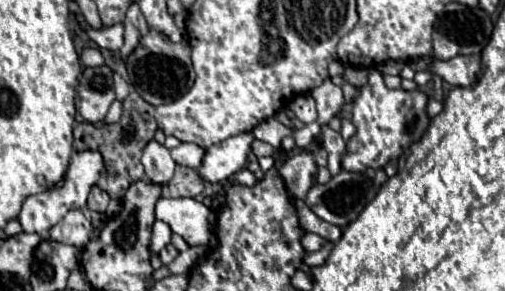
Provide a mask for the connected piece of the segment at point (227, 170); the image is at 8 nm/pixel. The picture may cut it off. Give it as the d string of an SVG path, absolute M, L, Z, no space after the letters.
M242 132L242 136L232 136L230 140L208 148L200 168L202 178L208 182L222 182L246 168L254 140L252 132Z

